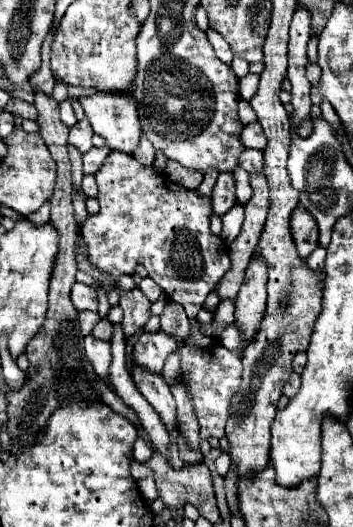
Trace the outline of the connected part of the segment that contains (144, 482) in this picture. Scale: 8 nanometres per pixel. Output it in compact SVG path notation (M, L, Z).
M144 477L138 481L138 491L146 497L146 499L156 499L158 493L156 493L156 483L154 483L154 477Z

